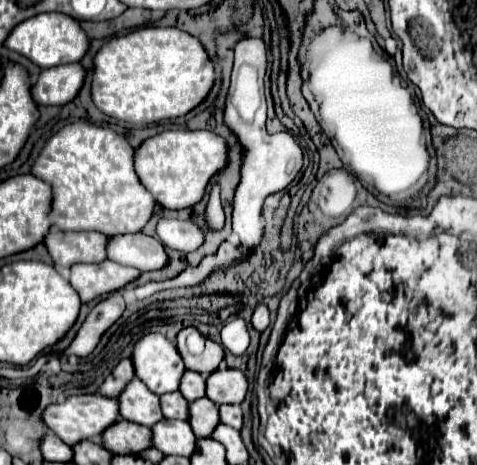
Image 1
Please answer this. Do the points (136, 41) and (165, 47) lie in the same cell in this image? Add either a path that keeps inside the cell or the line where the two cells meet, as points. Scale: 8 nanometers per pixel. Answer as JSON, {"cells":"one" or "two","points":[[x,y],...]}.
{"cells":"one","points":[[140,42]]}

